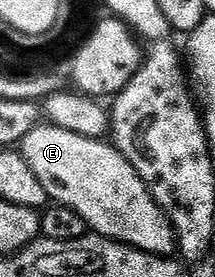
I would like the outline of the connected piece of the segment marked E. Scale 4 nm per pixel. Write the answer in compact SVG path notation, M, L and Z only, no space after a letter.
M42 123L22 139L19 152L27 159L27 167L35 171L35 179L43 183L50 202L66 205L83 215L96 236L108 237L154 257L169 257L177 249L173 224L155 203L143 179L139 179L133 164L108 140L83 139L75 131Z

